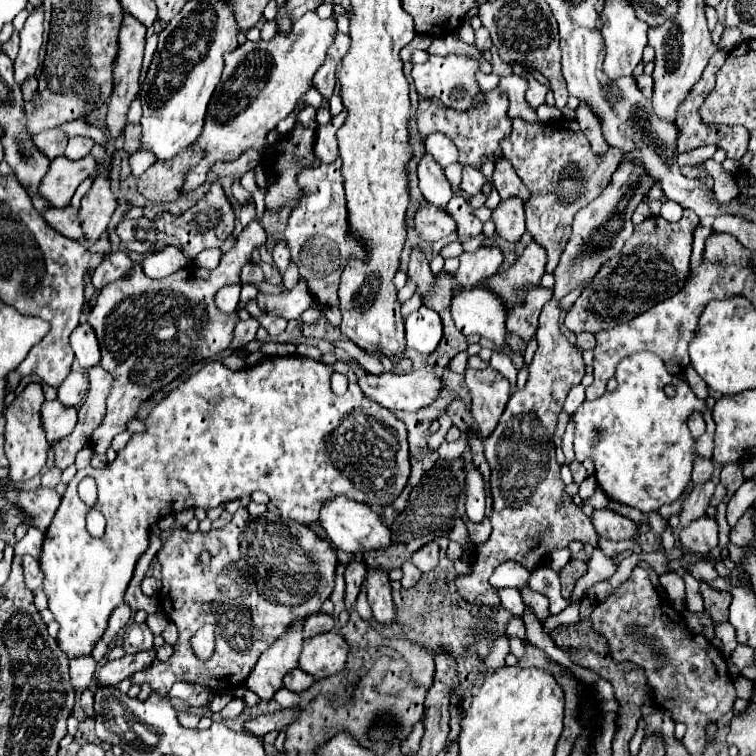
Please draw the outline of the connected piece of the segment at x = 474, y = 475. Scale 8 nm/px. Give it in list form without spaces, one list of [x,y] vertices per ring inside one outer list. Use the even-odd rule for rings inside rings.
[[[469,453],[463,457],[463,461],[465,461],[465,477],[467,477],[467,493],[465,493],[467,517],[471,521],[479,523],[485,517],[485,481],[483,481],[483,473],[475,467]]]

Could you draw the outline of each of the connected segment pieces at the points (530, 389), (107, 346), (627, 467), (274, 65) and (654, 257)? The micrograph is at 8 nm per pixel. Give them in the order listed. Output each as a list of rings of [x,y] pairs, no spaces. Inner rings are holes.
[[[545,303],[537,329],[539,347],[529,365],[529,379],[523,389],[511,395],[497,429],[483,441],[485,459],[491,467],[493,509],[489,519],[493,531],[485,543],[475,545],[471,573],[457,575],[455,579],[457,591],[467,603],[489,607],[501,605],[489,577],[507,559],[519,561],[527,571],[533,571],[549,557],[549,551],[565,549],[573,539],[591,543],[593,547],[597,545],[597,533],[593,531],[591,521],[573,503],[573,497],[565,493],[565,485],[559,477],[561,467],[555,461],[553,433],[557,417],[567,391],[579,385],[585,375],[583,357],[559,331],[559,313],[559,303]],[[541,531],[549,535],[539,535]]]
[[[253,219],[239,235],[235,247],[229,249],[229,253],[225,253],[219,265],[211,271],[189,269],[187,277],[175,273],[167,279],[151,279],[143,273],[139,259],[133,263],[127,277],[121,277],[117,283],[109,283],[109,287],[99,291],[89,323],[99,339],[101,367],[105,367],[115,381],[107,399],[107,413],[91,439],[90,446],[94,452],[106,453],[113,438],[125,431],[125,423],[135,417],[141,399],[147,399],[155,389],[171,383],[193,363],[213,357],[231,345],[237,315],[221,313],[213,303],[213,295],[223,285],[240,283],[241,267],[251,261],[253,245],[263,243],[265,231],[259,221]],[[173,311],[183,313],[175,317]],[[187,331],[195,331],[199,335],[199,345],[173,345],[175,335]]]
[[[649,351],[625,357],[617,365],[615,379],[617,379],[615,391],[605,391],[605,395],[601,395],[595,401],[585,401],[575,411],[575,421],[577,421],[577,425],[575,425],[575,453],[577,453],[577,457],[581,455],[579,461],[593,457],[595,479],[609,499],[619,501],[619,503],[629,505],[629,507],[635,507],[641,513],[653,513],[659,507],[673,503],[685,491],[687,483],[691,481],[691,471],[693,471],[693,463],[695,463],[697,457],[711,459],[715,423],[713,423],[713,417],[711,417],[711,409],[707,407],[707,403],[703,399],[699,399],[693,393],[689,383],[671,375],[665,369],[665,365],[661,363],[661,359],[653,353],[649,353]],[[667,383],[671,383],[675,387],[673,397],[667,397],[665,391],[663,391],[663,387]],[[693,411],[701,411],[705,421],[707,421],[707,431],[699,439],[693,439],[689,429],[687,429],[687,417]],[[597,427],[603,431],[603,437],[601,437],[601,443],[597,443],[597,447],[593,447],[591,445],[591,433]]]
[[[309,11],[293,23],[289,35],[277,33],[269,41],[247,41],[233,53],[225,55],[223,77],[211,97],[205,115],[205,129],[195,141],[195,149],[203,149],[207,155],[187,175],[183,191],[193,191],[195,187],[199,187],[205,181],[209,167],[217,161],[233,161],[247,149],[255,149],[259,153],[265,151],[267,133],[275,129],[275,125],[295,109],[297,99],[311,89],[311,79],[317,67],[321,67],[321,63],[325,61],[335,33],[335,17],[321,19],[315,11]]]
[[[649,217],[635,225],[635,233],[625,241],[621,255],[609,259],[609,263],[601,267],[569,309],[565,327],[575,335],[581,331],[597,333],[611,329],[615,323],[627,323],[663,299],[673,297],[681,287],[685,287],[689,277],[693,231],[693,217],[681,217],[677,223]]]

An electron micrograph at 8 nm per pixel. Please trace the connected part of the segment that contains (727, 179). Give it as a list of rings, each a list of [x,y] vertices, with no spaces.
[[[709,159],[703,163],[703,167],[714,179],[713,193],[720,203],[727,202],[740,194],[733,175],[727,173],[721,164]]]

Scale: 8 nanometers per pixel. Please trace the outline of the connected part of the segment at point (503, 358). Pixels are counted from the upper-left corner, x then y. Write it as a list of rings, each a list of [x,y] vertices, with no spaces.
[[[493,351],[493,355],[491,355],[491,367],[493,369],[497,369],[505,379],[509,379],[509,383],[515,387],[517,380],[517,369],[515,369],[515,365],[513,365],[513,361],[511,361],[511,357],[507,355],[507,353],[499,353],[499,351]]]

